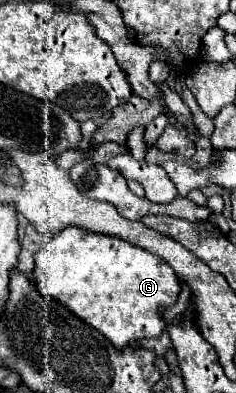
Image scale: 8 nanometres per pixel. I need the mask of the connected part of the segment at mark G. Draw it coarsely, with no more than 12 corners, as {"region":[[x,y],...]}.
{"region":[[67,227],[43,295],[117,347],[159,337],[181,293],[161,257]]}

